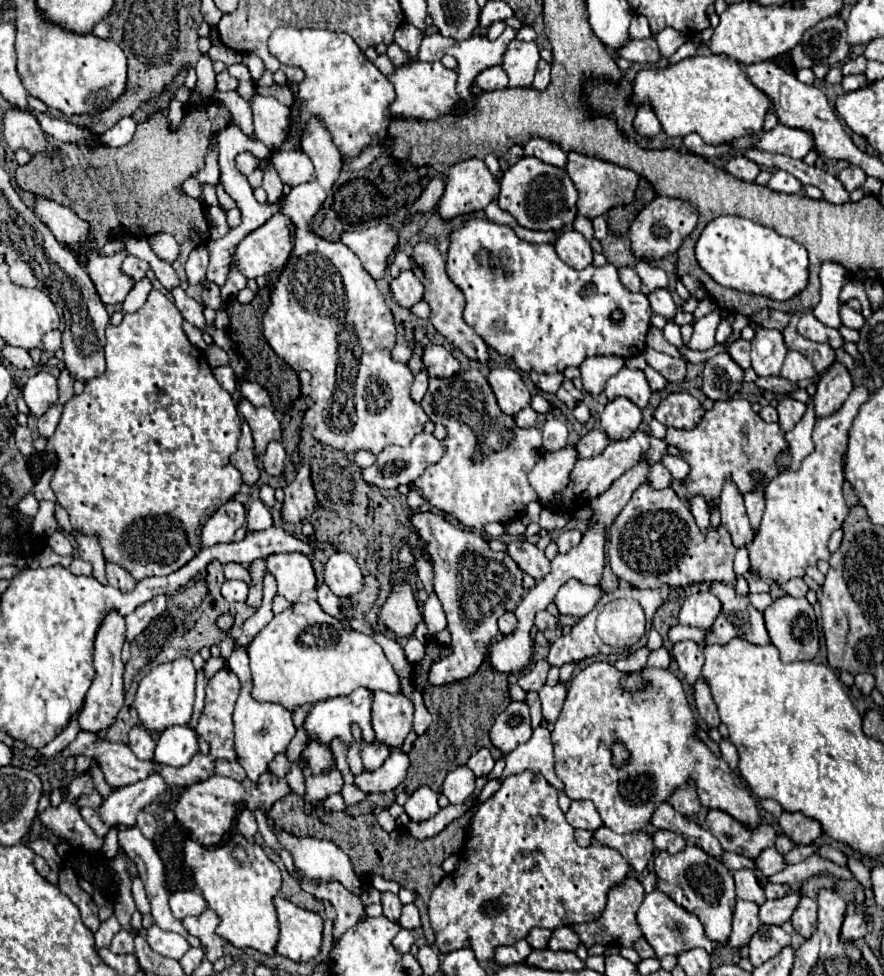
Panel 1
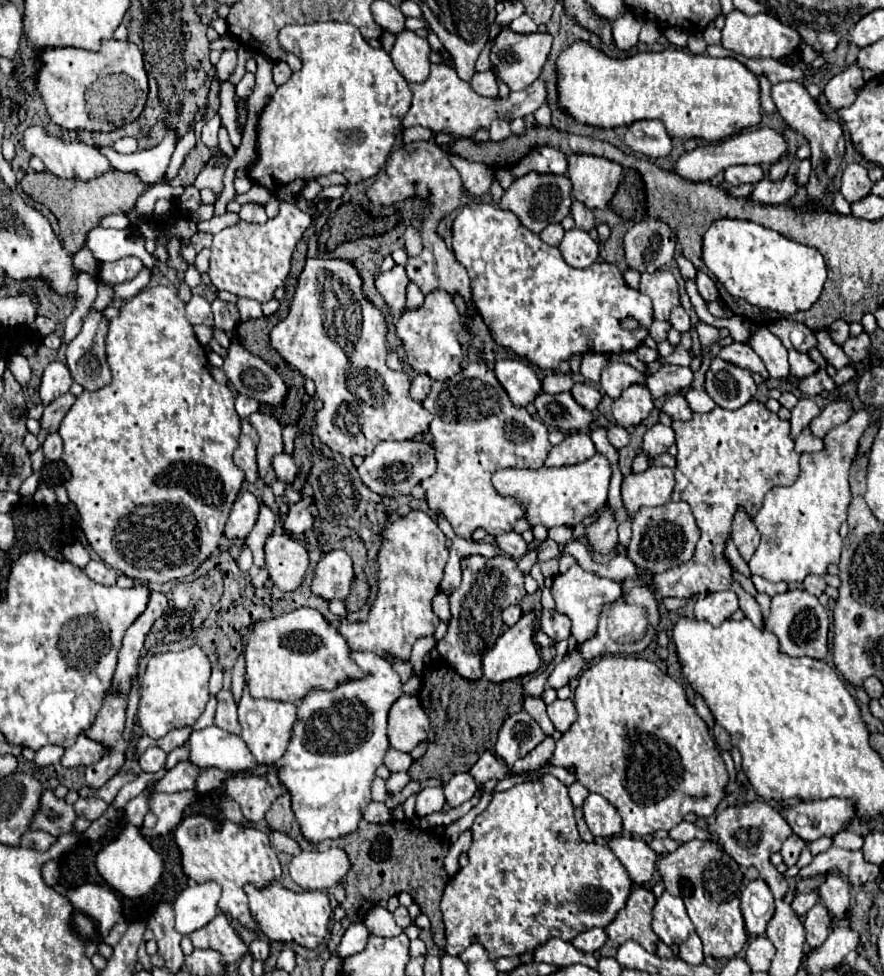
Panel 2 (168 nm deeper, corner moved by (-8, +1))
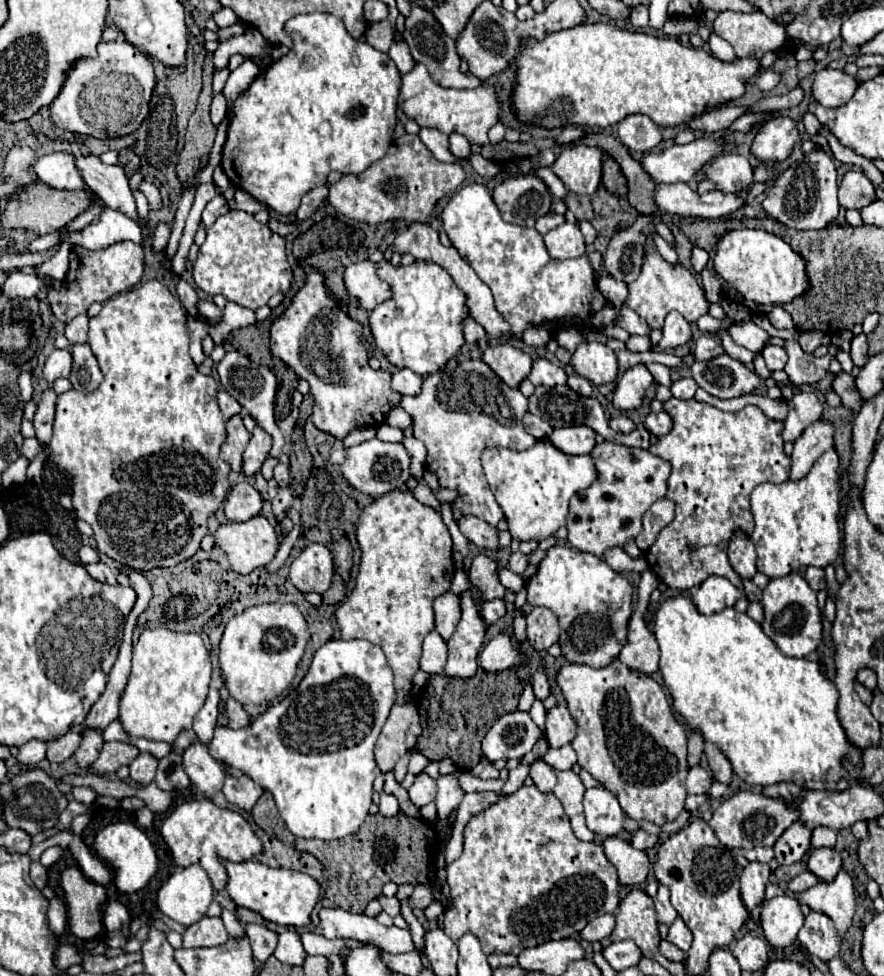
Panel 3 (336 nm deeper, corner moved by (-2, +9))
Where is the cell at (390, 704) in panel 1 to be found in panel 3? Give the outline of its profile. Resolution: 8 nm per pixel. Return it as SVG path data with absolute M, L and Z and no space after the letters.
M394 703L386 725L376 743L376 763L382 773L394 769L396 761L416 745L420 735L420 715L418 709L408 703Z

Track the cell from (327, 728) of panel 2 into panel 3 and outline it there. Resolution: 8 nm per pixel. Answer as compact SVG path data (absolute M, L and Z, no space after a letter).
M332 639L316 651L306 677L290 695L270 705L250 727L238 731L216 727L212 741L204 745L216 761L250 775L274 795L280 817L292 835L340 839L358 831L372 805L372 783L380 771L374 761L374 745L394 701L394 677L382 649L364 639Z

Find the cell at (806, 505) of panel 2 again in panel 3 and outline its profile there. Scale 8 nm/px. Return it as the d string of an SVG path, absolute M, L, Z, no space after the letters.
M826 451L812 465L808 475L800 481L788 479L786 483L762 483L752 495L754 533L750 535L758 553L758 571L770 579L790 575L800 567L826 567L836 561L840 553L840 527L838 527L838 453Z

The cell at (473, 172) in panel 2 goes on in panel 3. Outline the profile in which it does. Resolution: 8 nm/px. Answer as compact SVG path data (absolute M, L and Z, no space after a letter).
M420 129L420 139L422 143L432 151L432 155L438 159L438 161L444 161L444 163L460 163L464 159L458 159L452 155L450 151L450 145L448 145L448 135L438 131L438 129Z

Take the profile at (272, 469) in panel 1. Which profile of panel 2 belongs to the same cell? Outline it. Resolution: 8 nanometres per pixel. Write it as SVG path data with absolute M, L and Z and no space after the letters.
M288 453L276 455L272 465L274 465L274 471L276 471L276 475L278 475L280 481L292 483L296 479L296 465L294 465L294 459Z

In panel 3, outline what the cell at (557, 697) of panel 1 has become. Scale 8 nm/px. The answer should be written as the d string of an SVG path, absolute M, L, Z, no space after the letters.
M554 705L546 713L546 733L550 747L568 745L576 735L576 723L566 705Z

